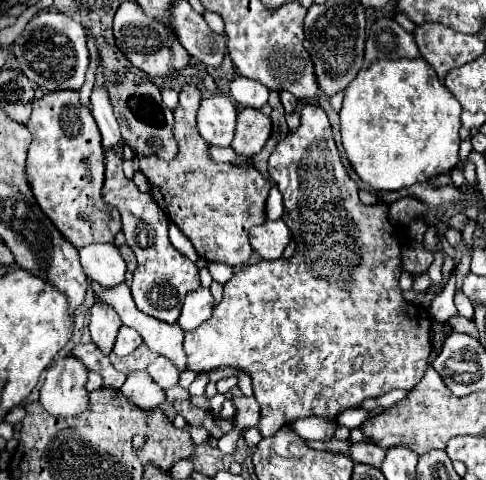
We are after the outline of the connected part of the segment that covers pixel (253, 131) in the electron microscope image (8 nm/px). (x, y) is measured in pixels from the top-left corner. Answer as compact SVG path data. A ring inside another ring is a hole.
M240 108L232 150L240 156L252 158L262 150L262 146L270 138L270 132L272 122L268 116L264 116L260 110L254 108Z

